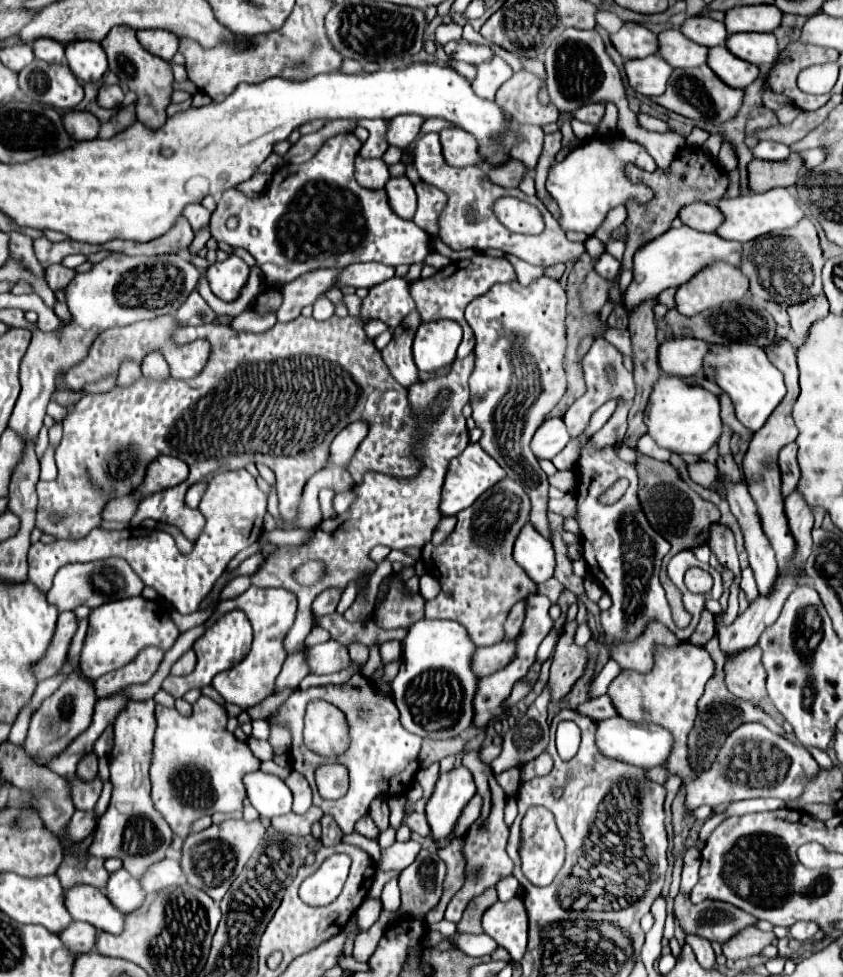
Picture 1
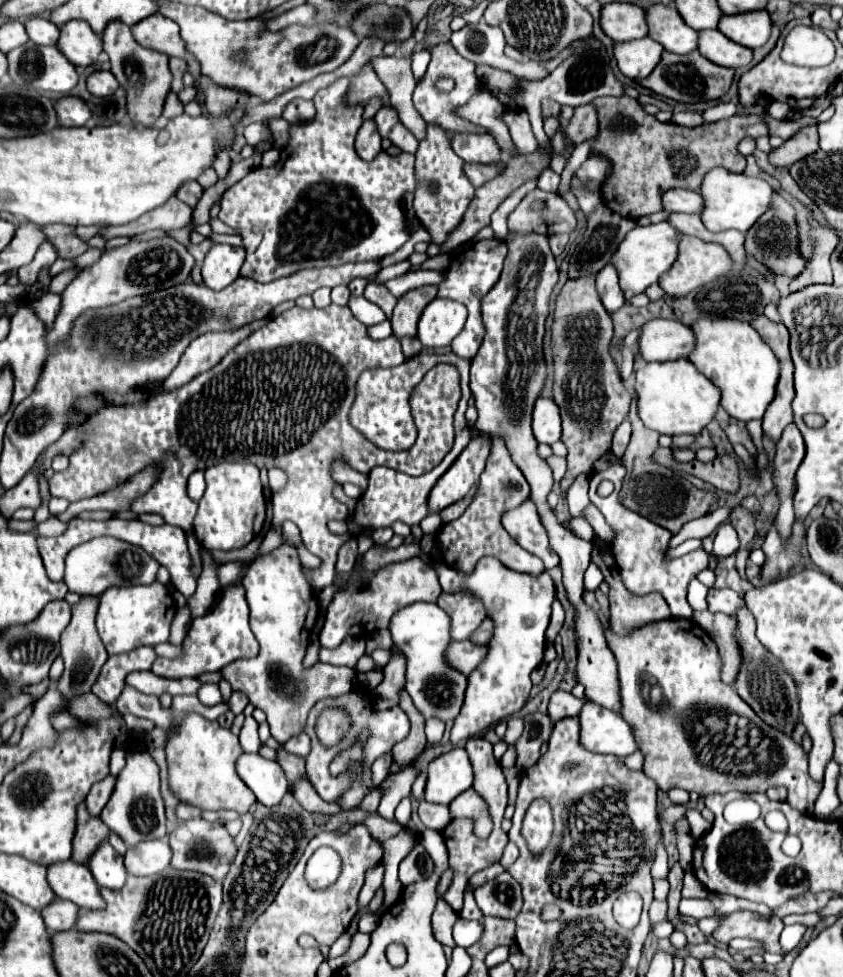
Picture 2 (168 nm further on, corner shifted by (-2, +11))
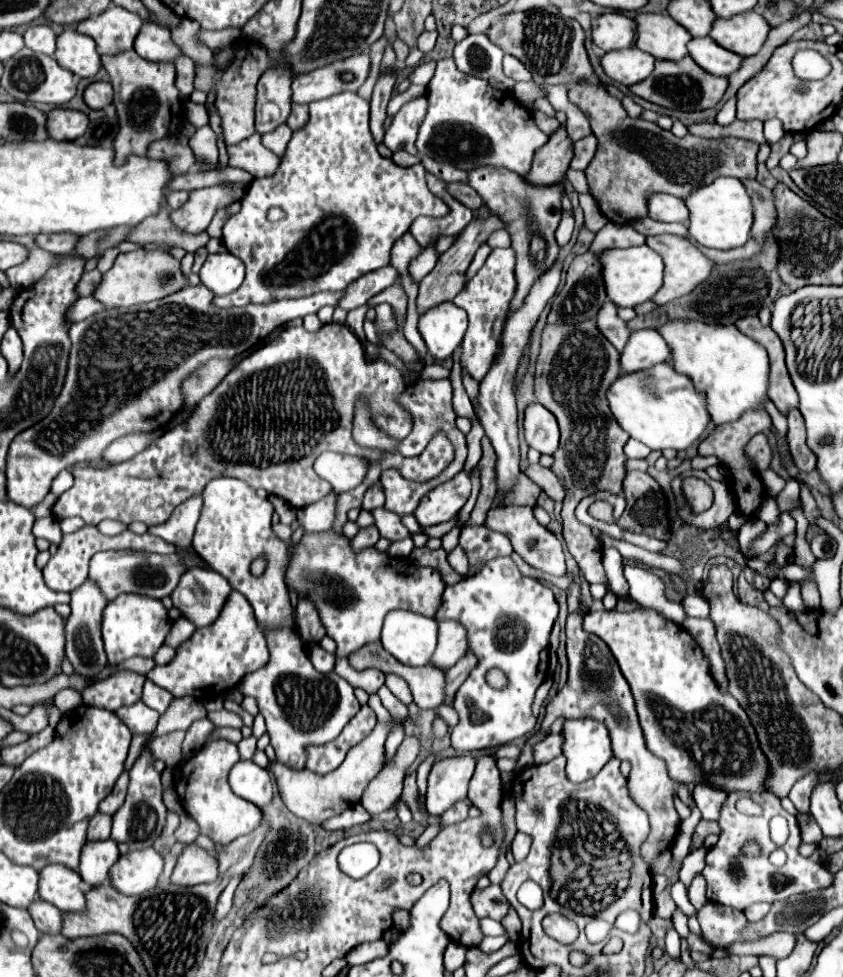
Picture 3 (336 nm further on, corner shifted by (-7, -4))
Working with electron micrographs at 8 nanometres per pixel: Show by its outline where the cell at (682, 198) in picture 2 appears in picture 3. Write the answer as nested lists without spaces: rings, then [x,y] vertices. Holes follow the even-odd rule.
[[[652,195],[648,199],[650,219],[664,221],[664,223],[686,223],[688,221],[688,207],[684,207],[684,201],[672,195]]]

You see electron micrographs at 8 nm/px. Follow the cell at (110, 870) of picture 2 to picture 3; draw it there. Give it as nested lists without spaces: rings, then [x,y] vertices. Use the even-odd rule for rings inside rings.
[[[112,839],[92,841],[92,843],[88,841],[86,847],[82,849],[78,873],[88,887],[108,885],[110,883],[108,871],[112,869],[112,865],[116,863],[118,857],[120,857],[118,845]]]

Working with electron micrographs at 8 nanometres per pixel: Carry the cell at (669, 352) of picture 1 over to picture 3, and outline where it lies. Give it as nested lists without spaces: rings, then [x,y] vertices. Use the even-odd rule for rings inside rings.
[[[656,329],[634,331],[626,349],[620,355],[622,371],[642,371],[642,367],[654,367],[656,363],[670,361],[672,349]]]

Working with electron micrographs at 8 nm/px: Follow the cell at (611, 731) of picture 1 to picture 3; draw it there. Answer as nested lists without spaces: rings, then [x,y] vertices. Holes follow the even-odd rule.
[[[572,719],[564,723],[562,751],[568,759],[566,773],[574,783],[594,777],[614,755],[608,729],[596,719]]]

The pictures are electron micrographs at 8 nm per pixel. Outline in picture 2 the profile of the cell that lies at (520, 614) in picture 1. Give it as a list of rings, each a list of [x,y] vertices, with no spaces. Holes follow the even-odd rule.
[[[483,620],[481,626],[469,636],[469,640],[471,640],[473,644],[477,644],[477,646],[487,644],[489,638],[491,638],[491,620]]]

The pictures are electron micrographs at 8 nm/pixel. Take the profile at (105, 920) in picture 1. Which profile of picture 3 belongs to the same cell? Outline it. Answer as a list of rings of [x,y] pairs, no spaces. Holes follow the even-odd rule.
[[[48,865],[40,871],[38,895],[56,905],[62,913],[84,913],[84,887],[80,873],[64,867],[64,865]]]

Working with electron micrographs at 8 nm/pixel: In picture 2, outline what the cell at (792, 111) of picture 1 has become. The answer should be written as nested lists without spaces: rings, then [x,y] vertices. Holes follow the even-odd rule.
[[[769,102],[769,104],[765,106],[765,112],[767,112],[769,116],[773,116],[773,118],[787,118],[789,106],[787,106],[787,102]]]

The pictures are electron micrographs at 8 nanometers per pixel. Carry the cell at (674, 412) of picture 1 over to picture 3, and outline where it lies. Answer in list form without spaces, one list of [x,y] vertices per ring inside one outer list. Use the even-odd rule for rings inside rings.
[[[670,363],[620,375],[608,391],[608,401],[620,427],[628,431],[632,439],[642,441],[650,449],[658,451],[688,449],[702,437],[712,421],[706,405],[706,395],[694,387],[690,377],[674,371]]]

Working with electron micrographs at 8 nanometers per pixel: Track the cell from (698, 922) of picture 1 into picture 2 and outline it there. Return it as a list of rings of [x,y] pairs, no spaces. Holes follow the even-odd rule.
[[[687,870],[681,894],[683,894],[683,898],[705,898],[707,888],[703,888],[703,884],[699,884],[699,880],[695,880],[695,874],[691,870]]]

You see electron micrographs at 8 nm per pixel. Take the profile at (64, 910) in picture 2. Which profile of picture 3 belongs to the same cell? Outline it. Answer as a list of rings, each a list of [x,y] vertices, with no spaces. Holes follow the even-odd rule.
[[[36,899],[32,905],[30,905],[30,915],[34,919],[34,925],[40,933],[48,933],[48,935],[56,935],[60,933],[60,923],[62,923],[62,913],[52,907],[50,903],[42,901],[42,899]]]

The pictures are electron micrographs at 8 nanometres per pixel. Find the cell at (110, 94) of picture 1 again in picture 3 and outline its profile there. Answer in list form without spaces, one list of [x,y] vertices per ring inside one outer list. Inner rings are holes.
[[[106,81],[90,83],[88,89],[84,91],[84,101],[92,109],[104,109],[104,107],[108,107],[114,101],[114,89]]]

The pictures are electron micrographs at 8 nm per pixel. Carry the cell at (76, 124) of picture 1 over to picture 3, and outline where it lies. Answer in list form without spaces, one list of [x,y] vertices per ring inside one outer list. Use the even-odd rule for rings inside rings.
[[[52,109],[48,113],[48,133],[56,141],[74,141],[88,129],[88,117],[76,109]]]

